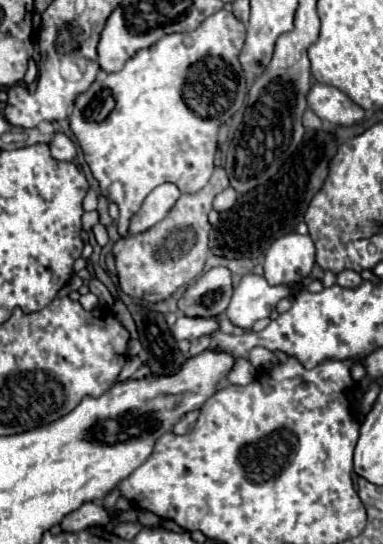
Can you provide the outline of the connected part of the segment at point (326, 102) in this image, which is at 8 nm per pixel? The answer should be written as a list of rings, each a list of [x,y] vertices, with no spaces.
[[[315,83],[311,87],[307,101],[319,119],[327,119],[335,125],[355,125],[365,117],[365,111],[345,93],[337,91],[337,87],[329,87],[323,83]]]

